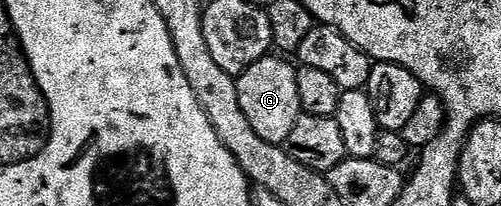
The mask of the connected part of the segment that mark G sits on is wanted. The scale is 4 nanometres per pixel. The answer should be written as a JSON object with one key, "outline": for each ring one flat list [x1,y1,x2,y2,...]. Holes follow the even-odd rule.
{"outline":[[269,53,263,59,254,61,250,69,243,71,236,79,238,89,238,105,242,113,246,113,246,121,250,121,250,129,262,137,262,141,283,145,290,137,290,129,301,117,297,68,287,63,287,58,277,57],[280,58,280,59,275,59]]}

